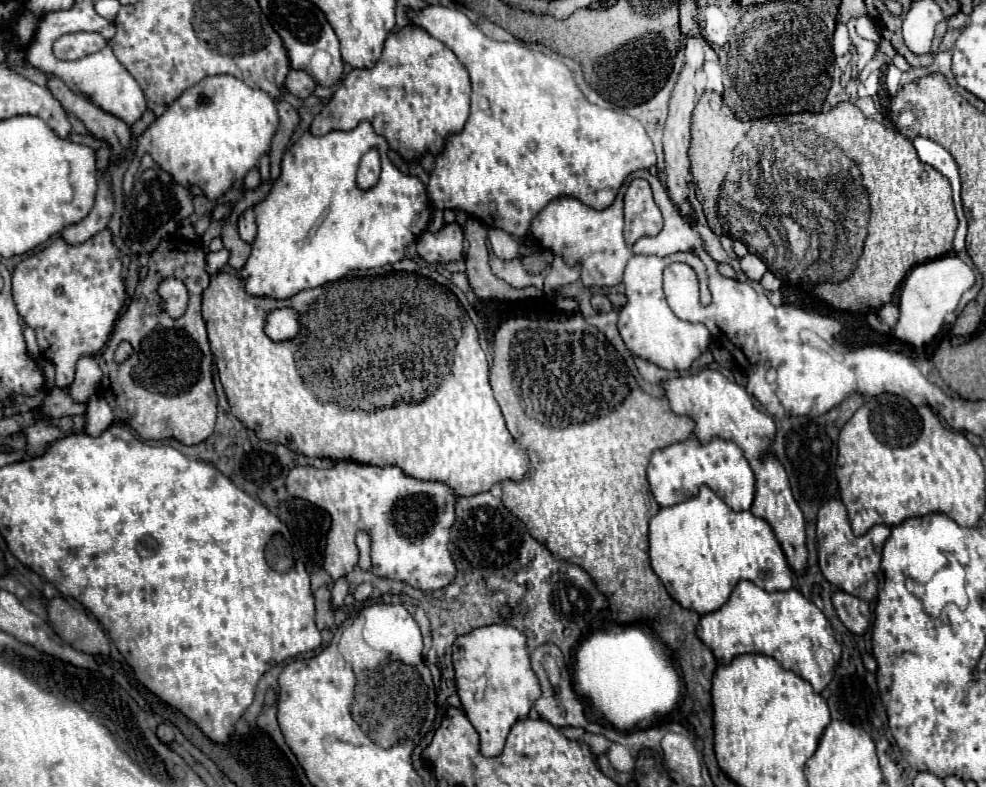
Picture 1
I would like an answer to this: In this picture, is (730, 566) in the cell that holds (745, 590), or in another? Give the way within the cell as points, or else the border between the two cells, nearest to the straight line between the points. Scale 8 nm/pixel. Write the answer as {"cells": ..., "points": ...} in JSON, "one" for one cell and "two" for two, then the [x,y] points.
{"cells":"two","points":[[700,616],[720,609],[730,598],[734,587],[743,580],[752,581],[760,589],[765,589],[769,592],[789,591],[794,587]]}

